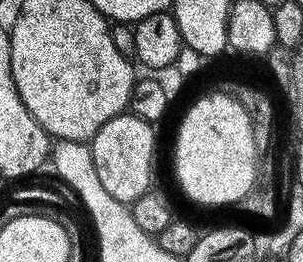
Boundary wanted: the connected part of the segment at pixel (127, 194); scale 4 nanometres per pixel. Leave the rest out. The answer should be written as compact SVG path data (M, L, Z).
M123 113L112 117L112 121L108 121L108 125L104 125L89 140L100 185L104 185L104 189L108 189L116 201L131 205L151 190L150 178L154 175L153 129L149 122L140 117Z

